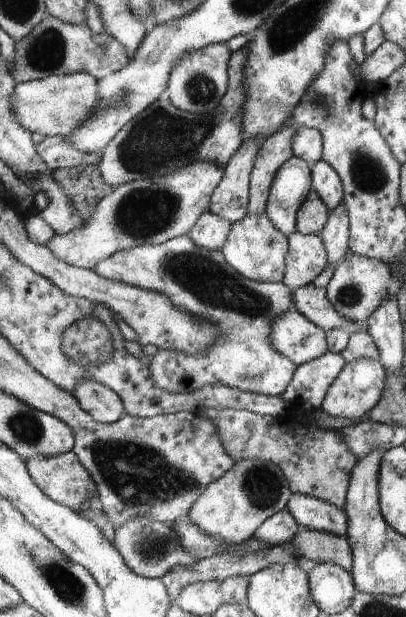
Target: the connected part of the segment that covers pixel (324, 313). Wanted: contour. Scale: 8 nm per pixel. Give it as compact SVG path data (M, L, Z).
M313 284L292 290L295 297L295 310L304 314L310 322L313 322L325 331L340 329L348 332L350 335L361 330L368 330L366 323L360 324L354 320L348 320L342 316L334 304L327 296L326 288L318 288Z

